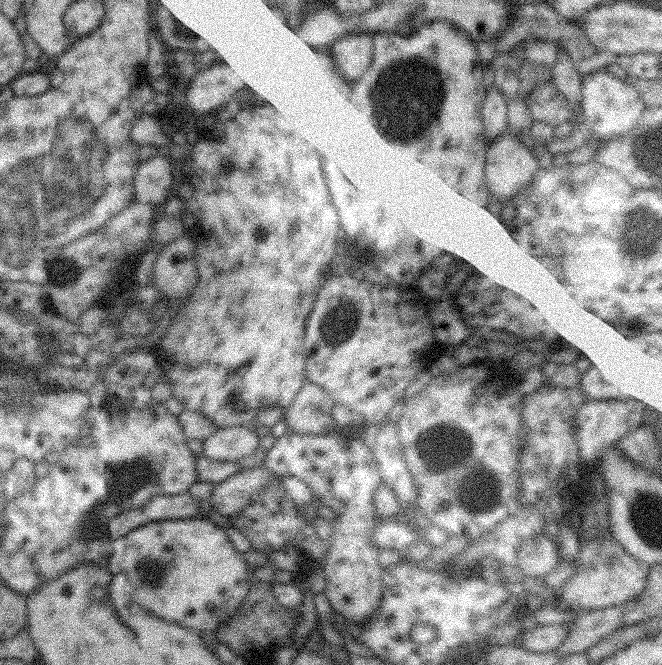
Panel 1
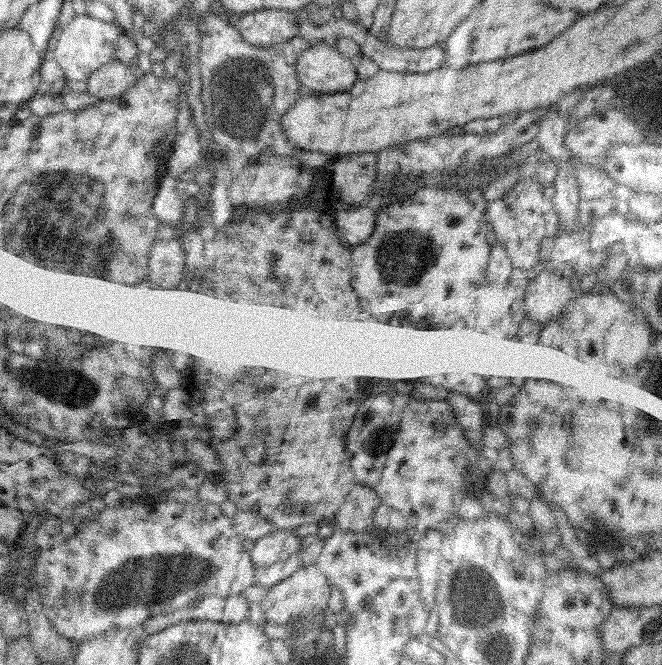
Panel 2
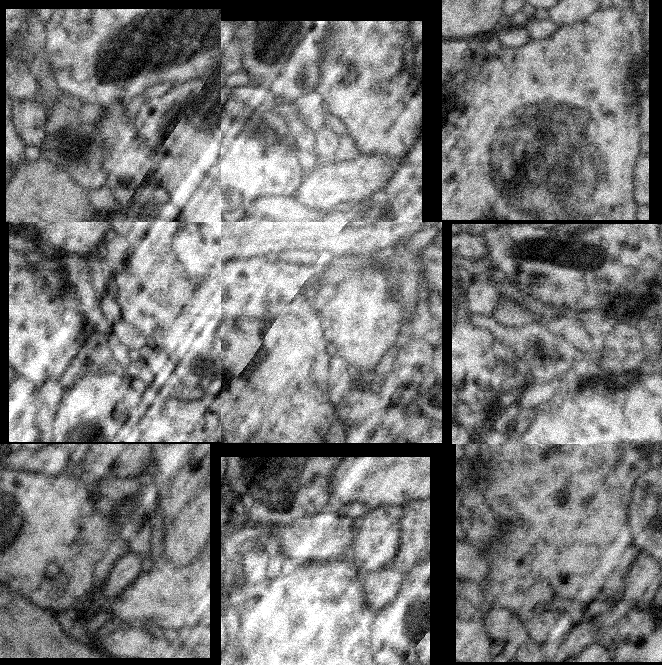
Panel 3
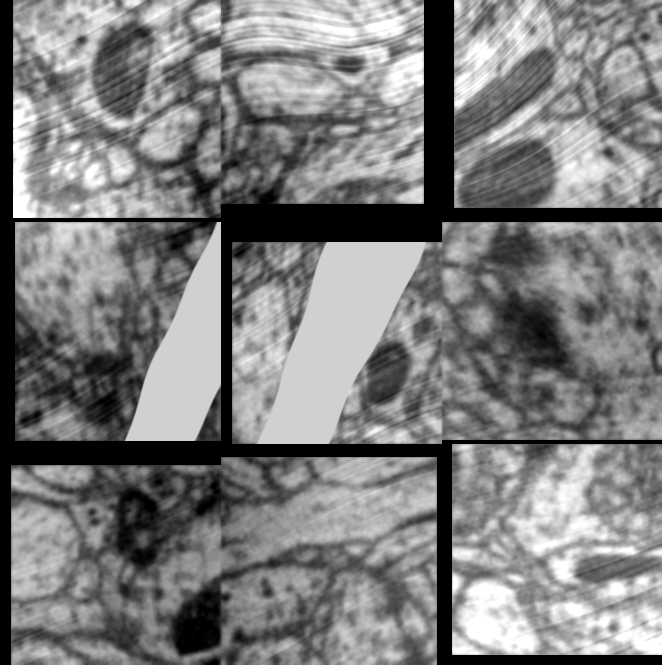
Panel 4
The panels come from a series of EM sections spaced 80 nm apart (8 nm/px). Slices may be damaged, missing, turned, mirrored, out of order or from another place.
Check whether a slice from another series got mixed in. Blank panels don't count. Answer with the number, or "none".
none

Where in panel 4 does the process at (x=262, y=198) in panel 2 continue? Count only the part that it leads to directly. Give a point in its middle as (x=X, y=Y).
(x=173, y=133)

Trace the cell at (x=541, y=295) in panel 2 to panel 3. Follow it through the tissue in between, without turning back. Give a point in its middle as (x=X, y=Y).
(x=360, y=404)

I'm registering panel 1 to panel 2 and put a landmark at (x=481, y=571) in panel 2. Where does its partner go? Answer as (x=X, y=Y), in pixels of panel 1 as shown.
(x=441, y=420)

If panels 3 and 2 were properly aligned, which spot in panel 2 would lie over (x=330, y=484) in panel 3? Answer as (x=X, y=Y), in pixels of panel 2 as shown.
(x=296, y=119)

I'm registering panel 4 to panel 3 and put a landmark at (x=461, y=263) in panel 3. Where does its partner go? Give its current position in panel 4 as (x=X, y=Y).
(x=531, y=587)

